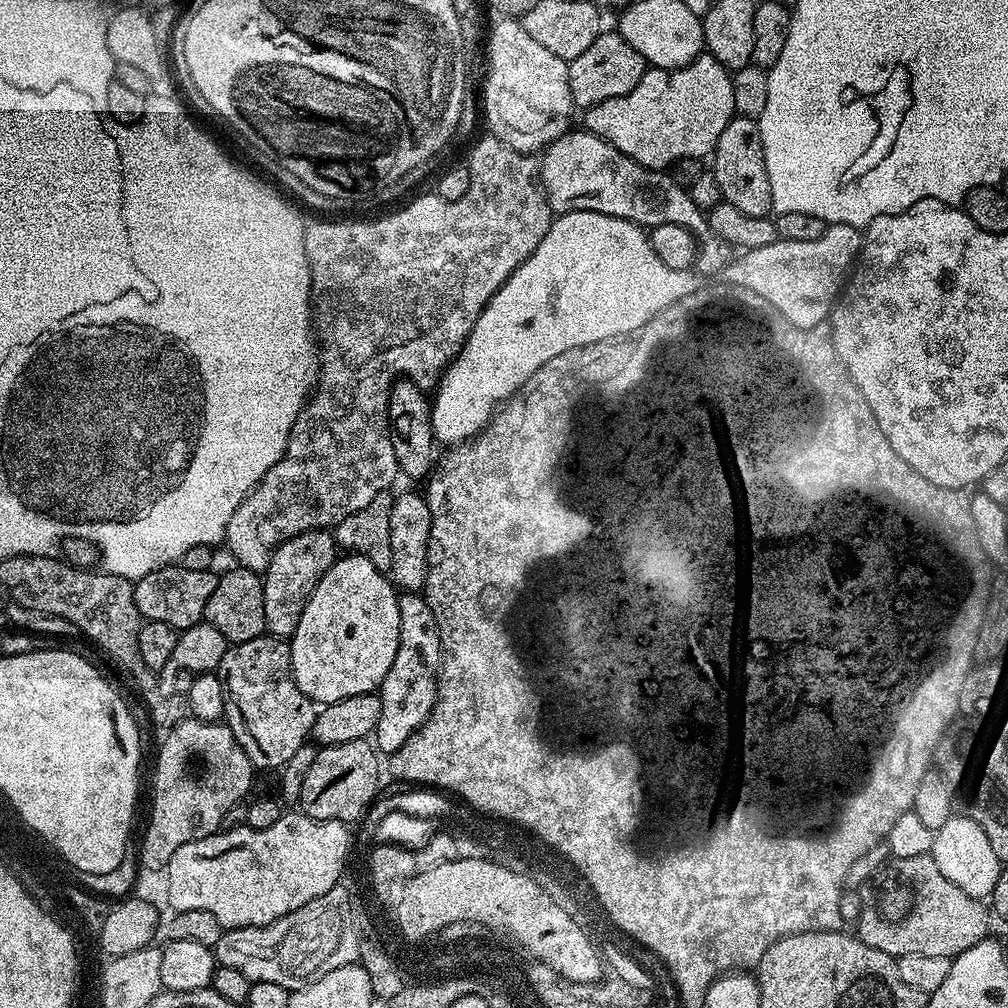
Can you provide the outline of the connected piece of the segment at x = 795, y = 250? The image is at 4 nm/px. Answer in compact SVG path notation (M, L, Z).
M845 223L827 225L822 238L809 242L777 239L757 250L741 251L723 269L729 285L750 289L798 329L821 327L829 317L835 300L853 267L863 244L861 229Z

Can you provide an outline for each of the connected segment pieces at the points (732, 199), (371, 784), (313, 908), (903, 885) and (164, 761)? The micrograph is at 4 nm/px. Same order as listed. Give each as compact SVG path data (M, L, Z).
M733 115L732 121L718 138L710 163L710 171L716 177L720 195L727 203L738 206L738 210L743 210L745 214L766 216L772 212L770 178L766 174L760 125L753 117Z
M368 740L321 747L314 758L314 766L310 766L302 782L298 804L304 815L315 820L359 821L380 792L382 760L380 764L379 758L377 749Z
M332 888L326 890L326 894L306 902L306 906L298 906L298 910L266 926L229 928L221 931L214 955L217 965L230 966L234 970L239 970L241 974L246 974L246 978L253 984L275 982L277 986L289 990L305 988L317 976L330 974L330 970L338 970L336 965L336 891Z
M931 855L892 858L883 865L876 893L858 917L858 935L866 946L874 946L891 956L902 954L938 954L954 958L988 932L990 912L977 897L958 890L932 860Z
M185 718L167 729L166 736L152 776L152 813L146 816L150 830L143 842L142 858L148 872L167 869L178 846L221 831L226 814L251 790L254 773L254 765L227 723Z

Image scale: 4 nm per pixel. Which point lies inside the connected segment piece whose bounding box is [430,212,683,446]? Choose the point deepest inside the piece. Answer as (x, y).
(594, 277)

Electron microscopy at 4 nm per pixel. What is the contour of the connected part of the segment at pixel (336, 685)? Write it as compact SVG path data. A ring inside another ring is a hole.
M344 554L334 561L326 574L322 574L318 586L314 586L306 602L306 610L302 610L302 618L298 618L298 630L294 630L290 638L292 677L298 690L302 690L302 694L317 706L376 692L390 666L394 666L394 654L398 654L399 600L391 579L378 571L370 558Z

